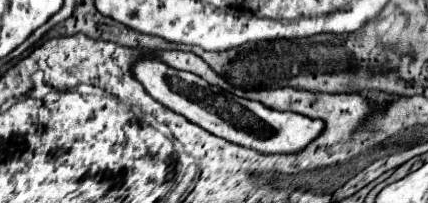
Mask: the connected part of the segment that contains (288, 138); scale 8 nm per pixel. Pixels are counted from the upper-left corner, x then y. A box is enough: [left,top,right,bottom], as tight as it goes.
[133,57,323,153]

